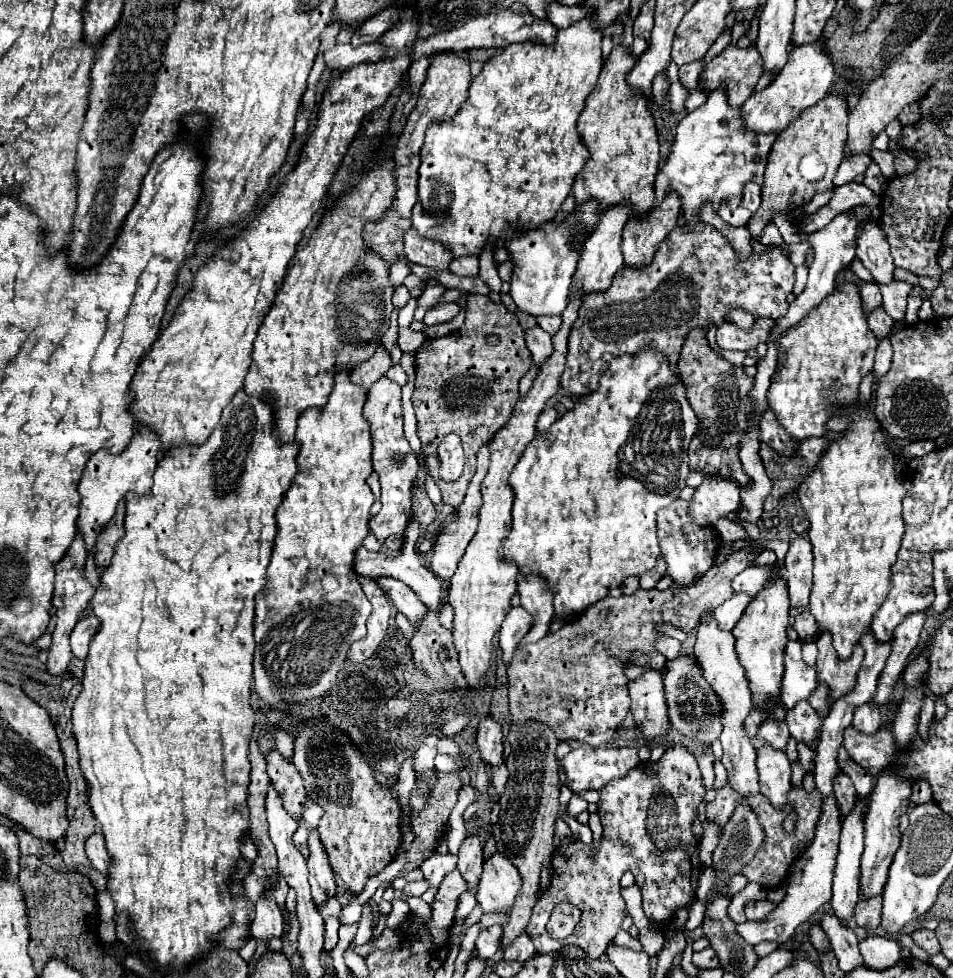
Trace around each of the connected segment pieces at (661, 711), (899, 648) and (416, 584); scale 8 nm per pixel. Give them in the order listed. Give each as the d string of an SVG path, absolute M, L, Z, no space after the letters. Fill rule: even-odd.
M648 668L640 678L630 680L628 690L630 690L630 700L632 700L630 712L634 720L640 720L640 716L648 718L646 724L638 726L642 736L646 740L666 738L670 730L670 722L666 714L662 674L654 668Z
M918 612L914 616L906 616L906 620L902 620L902 624L898 624L898 632L894 632L894 640L890 642L892 652L886 660L886 666L878 680L878 690L872 698L876 704L882 706L882 704L890 702L894 684L900 678L902 670L906 668L912 652L916 650L916 646L920 642L920 632L922 632L924 622L926 622L926 612Z
M412 520L412 522L408 524L408 530L406 530L406 544L404 544L404 548L402 548L398 554L386 556L386 554L382 554L382 552L370 552L370 550L366 550L364 546L358 548L358 556L354 556L354 572L358 572L360 576L366 576L366 578L372 578L372 580L376 580L376 578L380 578L380 576L396 578L396 580L408 584L408 586L420 596L420 600L422 600L426 606L430 606L430 608L440 608L440 600L442 600L444 594L448 592L448 586L446 586L446 582L444 582L442 578L434 576L428 568L424 568L424 566L420 564L418 554L416 554L416 550L414 550L414 544L418 542L418 536L420 536L420 532L418 532L418 522Z

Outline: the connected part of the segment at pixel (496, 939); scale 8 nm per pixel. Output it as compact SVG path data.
M492 926L480 932L476 940L476 950L480 958L492 958L500 950L502 942L502 926Z

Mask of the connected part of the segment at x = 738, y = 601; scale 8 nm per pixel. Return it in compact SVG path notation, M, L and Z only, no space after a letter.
M734 594L730 600L726 600L724 604L720 604L712 616L718 622L718 628L722 630L732 630L736 626L736 622L740 620L740 616L744 614L746 606L750 604L750 596L746 594Z

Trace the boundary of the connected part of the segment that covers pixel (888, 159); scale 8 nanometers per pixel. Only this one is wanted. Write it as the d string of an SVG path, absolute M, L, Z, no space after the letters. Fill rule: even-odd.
M874 146L868 150L868 156L880 166L880 170L882 170L882 174L884 174L884 178L888 178L888 180L892 180L896 174L894 174L894 154L892 152L882 152L882 150L876 150Z

